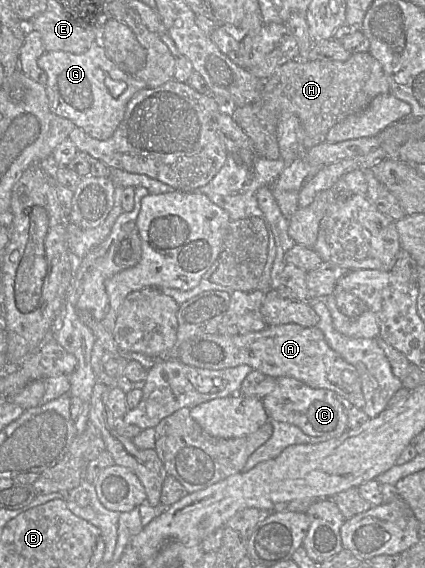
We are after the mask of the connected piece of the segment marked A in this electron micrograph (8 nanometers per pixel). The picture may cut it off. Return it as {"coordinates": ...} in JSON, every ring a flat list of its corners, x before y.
{"coordinates":[[282,324,239,335,204,334,183,342,177,358,186,365,209,370,248,365,266,377,292,377,311,388,334,391,356,408,365,406,357,370,328,345,317,326]]}

